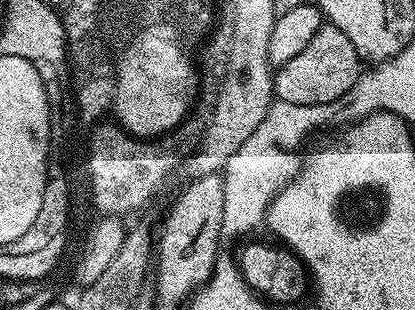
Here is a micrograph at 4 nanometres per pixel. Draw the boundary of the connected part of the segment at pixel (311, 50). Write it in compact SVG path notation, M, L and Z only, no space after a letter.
M323 25L315 37L303 48L303 53L291 57L287 65L276 68L273 90L277 99L291 105L323 105L333 102L351 89L363 70L363 61L355 53L355 45L347 41L343 33L332 25Z

